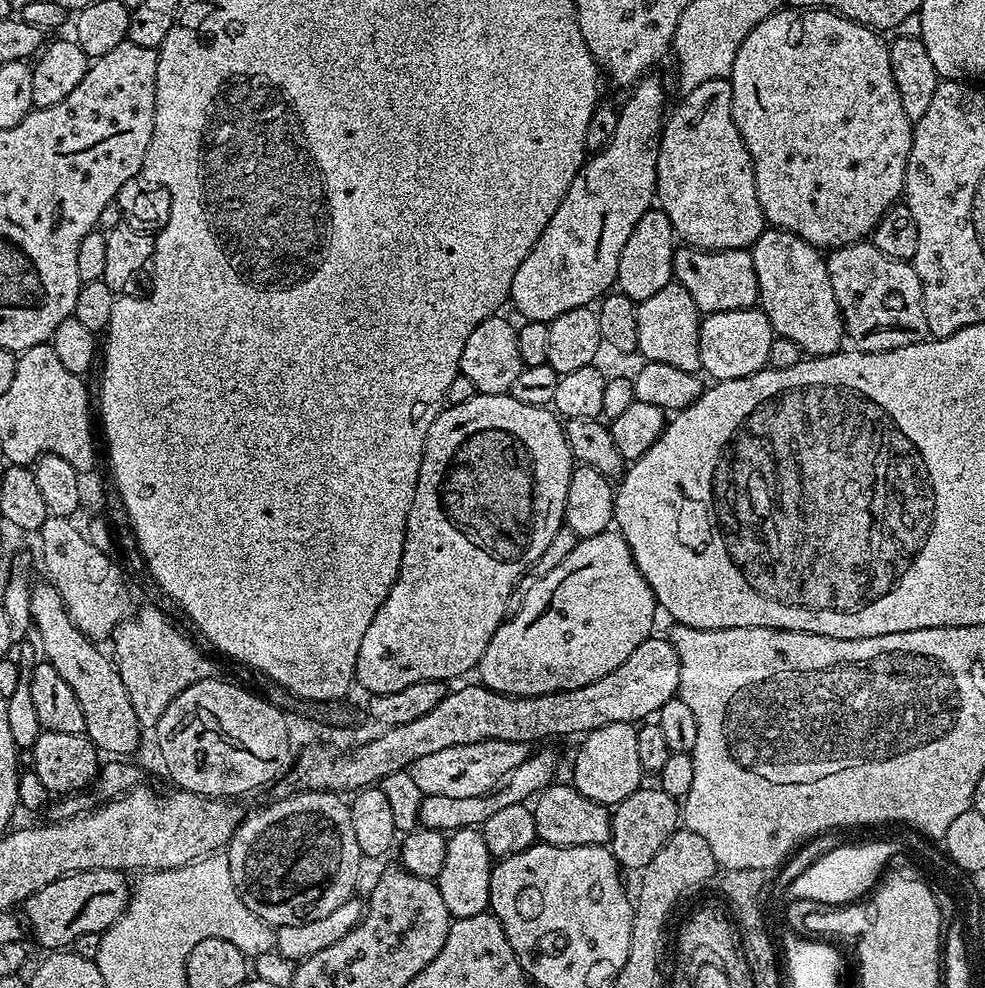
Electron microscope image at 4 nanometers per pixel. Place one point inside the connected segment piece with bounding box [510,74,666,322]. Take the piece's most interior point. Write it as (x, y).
(575, 260)

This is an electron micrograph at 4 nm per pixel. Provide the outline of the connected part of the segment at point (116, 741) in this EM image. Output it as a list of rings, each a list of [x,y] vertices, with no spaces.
[[[43,582],[44,584],[38,585],[38,583],[31,589],[31,598],[30,598],[30,610],[32,611],[32,623],[34,625],[35,631],[40,631],[40,642],[38,641],[39,647],[42,649],[44,647],[44,652],[46,655],[47,663],[52,664],[54,666],[54,670],[58,670],[58,674],[62,674],[62,678],[66,678],[66,686],[70,686],[70,690],[74,690],[74,698],[78,698],[78,706],[82,706],[82,714],[84,715],[84,732],[86,733],[89,740],[92,741],[93,744],[96,745],[97,749],[101,753],[109,752],[107,755],[112,758],[124,758],[127,757],[127,752],[132,752],[136,747],[140,744],[140,735],[142,735],[142,729],[140,727],[140,723],[138,722],[138,718],[134,714],[134,706],[130,706],[130,694],[126,694],[126,686],[122,682],[122,678],[120,677],[120,669],[117,667],[115,663],[111,659],[107,660],[106,657],[103,656],[102,653],[99,652],[97,645],[93,643],[93,641],[89,640],[88,635],[84,632],[80,632],[75,628],[72,624],[72,619],[70,618],[70,614],[66,610],[66,606],[62,602],[62,594],[58,589],[56,589],[56,585],[51,582]]]

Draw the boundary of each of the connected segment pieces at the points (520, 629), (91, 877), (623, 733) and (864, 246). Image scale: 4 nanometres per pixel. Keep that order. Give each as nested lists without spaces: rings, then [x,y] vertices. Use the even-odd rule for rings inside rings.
[[[609,530],[602,534],[577,539],[574,550],[570,550],[570,554],[566,554],[566,558],[562,558],[562,562],[558,562],[558,566],[554,566],[554,570],[550,570],[550,574],[539,577],[532,583],[536,584],[526,588],[524,601],[518,614],[508,616],[504,623],[498,626],[494,638],[490,638],[490,642],[486,646],[486,654],[482,654],[480,659],[478,680],[490,690],[501,692],[507,696],[541,696],[551,692],[565,692],[566,690],[578,690],[582,686],[590,686],[594,682],[598,682],[598,678],[606,678],[606,674],[610,674],[610,670],[618,670],[618,666],[622,666],[622,662],[626,662],[626,658],[630,658],[630,654],[634,654],[634,650],[638,650],[638,646],[642,646],[642,642],[653,635],[652,627],[656,624],[656,612],[658,613],[656,595],[650,590],[646,578],[638,570],[638,566],[634,562],[634,554],[630,550],[626,538],[621,536],[619,531]]]
[[[86,870],[58,878],[22,905],[27,931],[44,950],[64,950],[82,934],[103,933],[128,909],[130,880],[114,870]]]
[[[610,722],[610,726],[602,726],[598,730],[587,733],[579,744],[580,749],[576,752],[576,761],[572,764],[570,783],[583,796],[605,806],[615,806],[641,787],[642,773],[638,762],[636,724]]]
[[[870,242],[833,248],[826,259],[847,339],[853,340],[859,351],[885,352],[929,339],[922,282],[909,261],[886,258]]]

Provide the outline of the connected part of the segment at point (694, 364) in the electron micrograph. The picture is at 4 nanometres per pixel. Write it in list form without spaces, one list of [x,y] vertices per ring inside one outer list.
[[[670,283],[662,286],[658,294],[650,294],[650,298],[639,301],[636,306],[638,318],[638,352],[644,355],[645,361],[666,362],[666,366],[675,366],[677,370],[699,373],[700,367],[700,322],[702,313],[700,307],[690,298],[686,286],[678,283]]]

